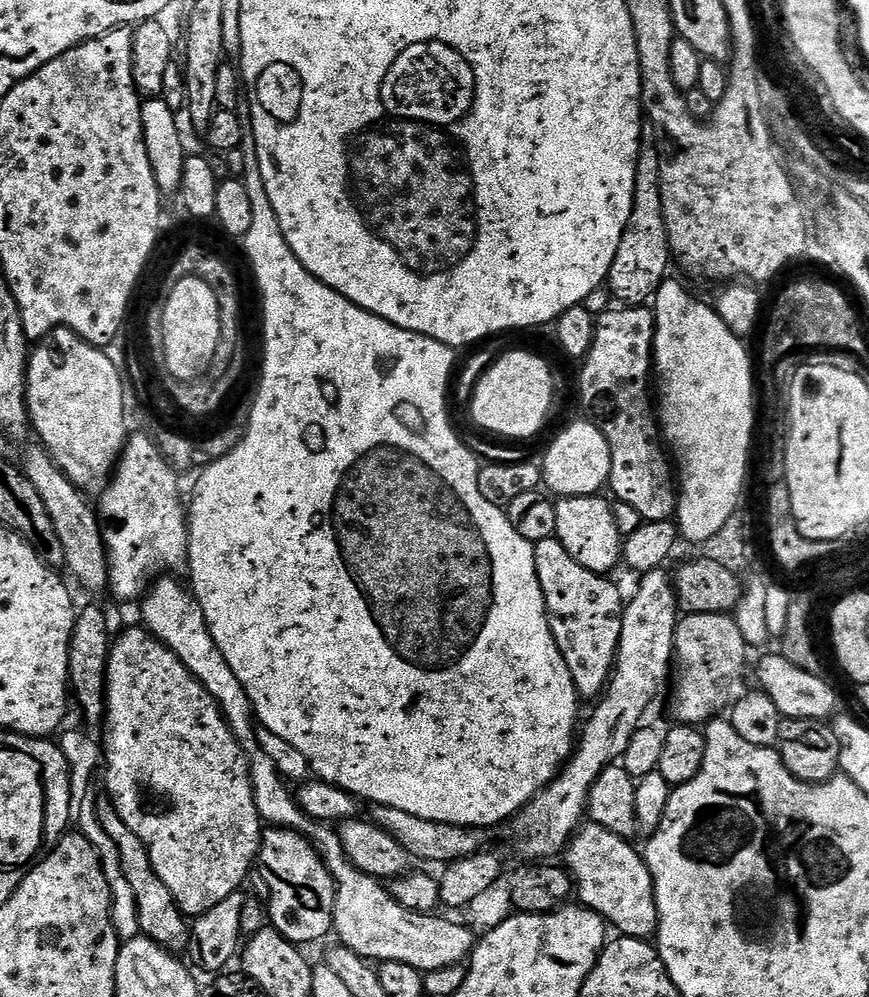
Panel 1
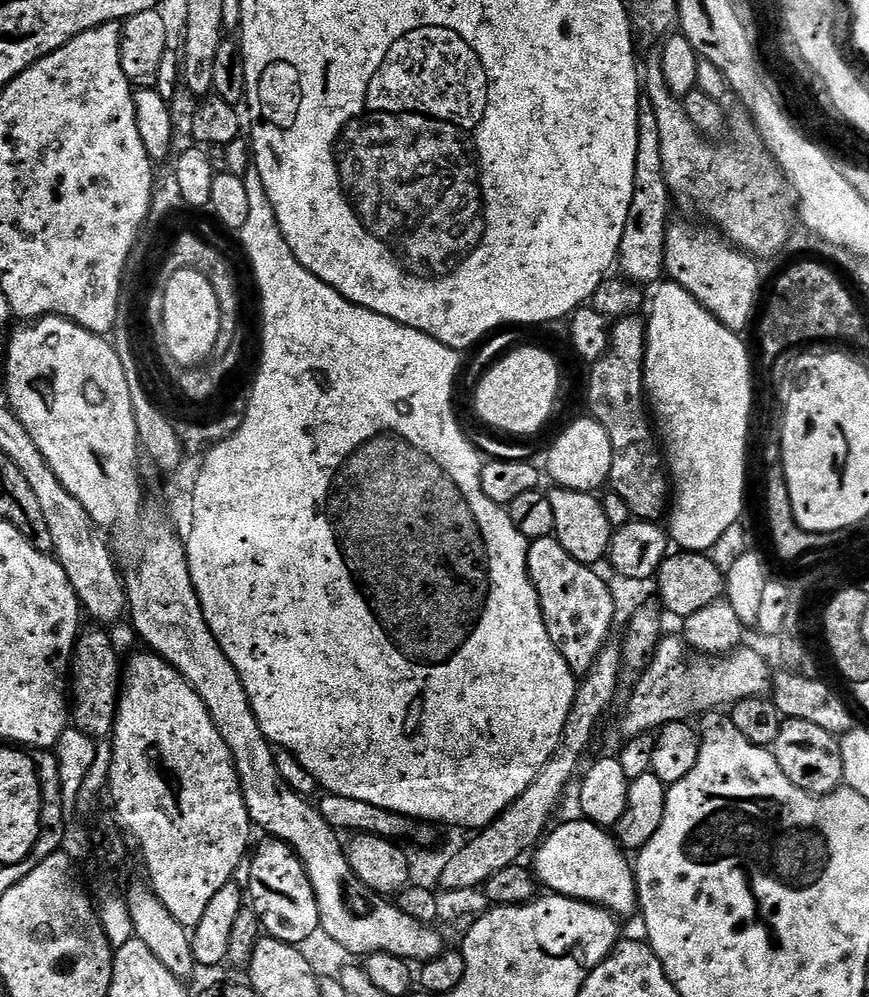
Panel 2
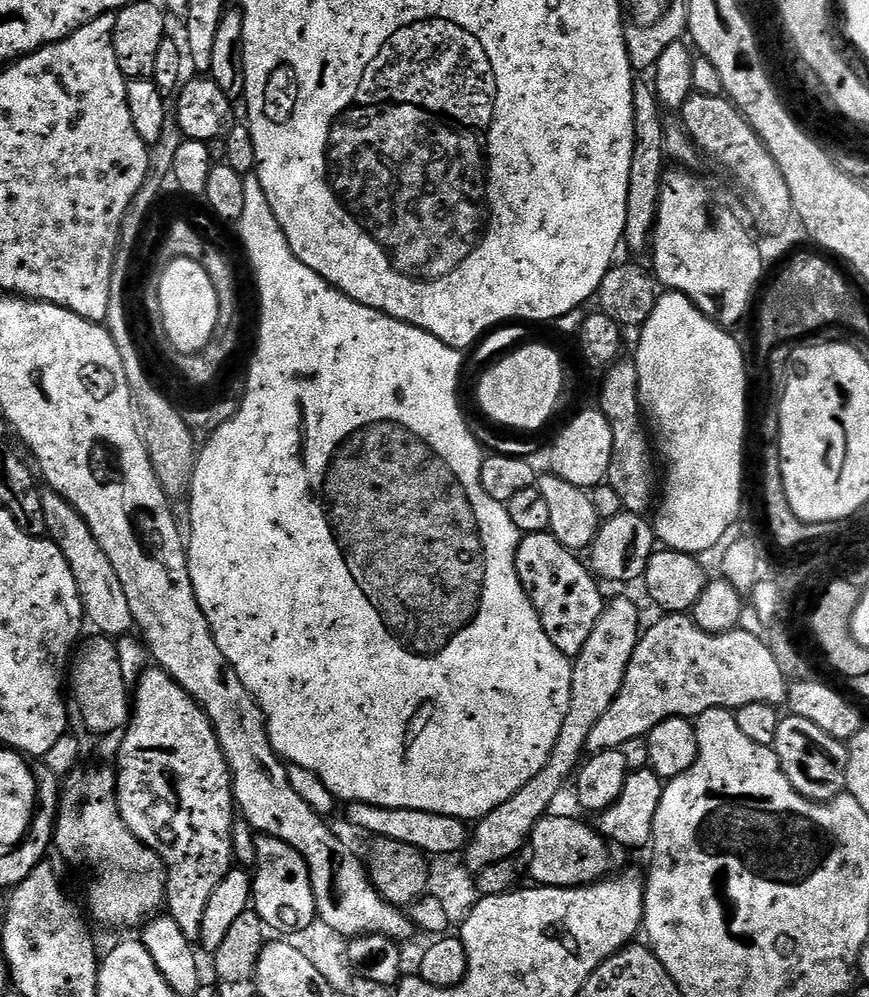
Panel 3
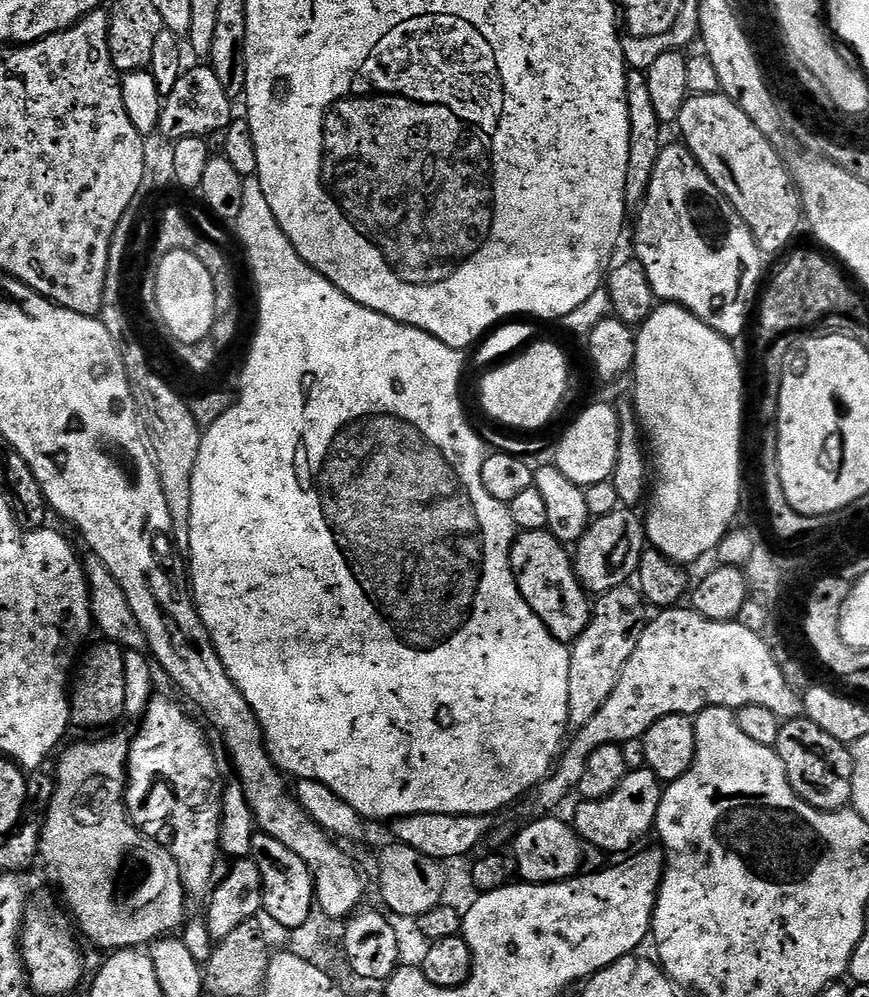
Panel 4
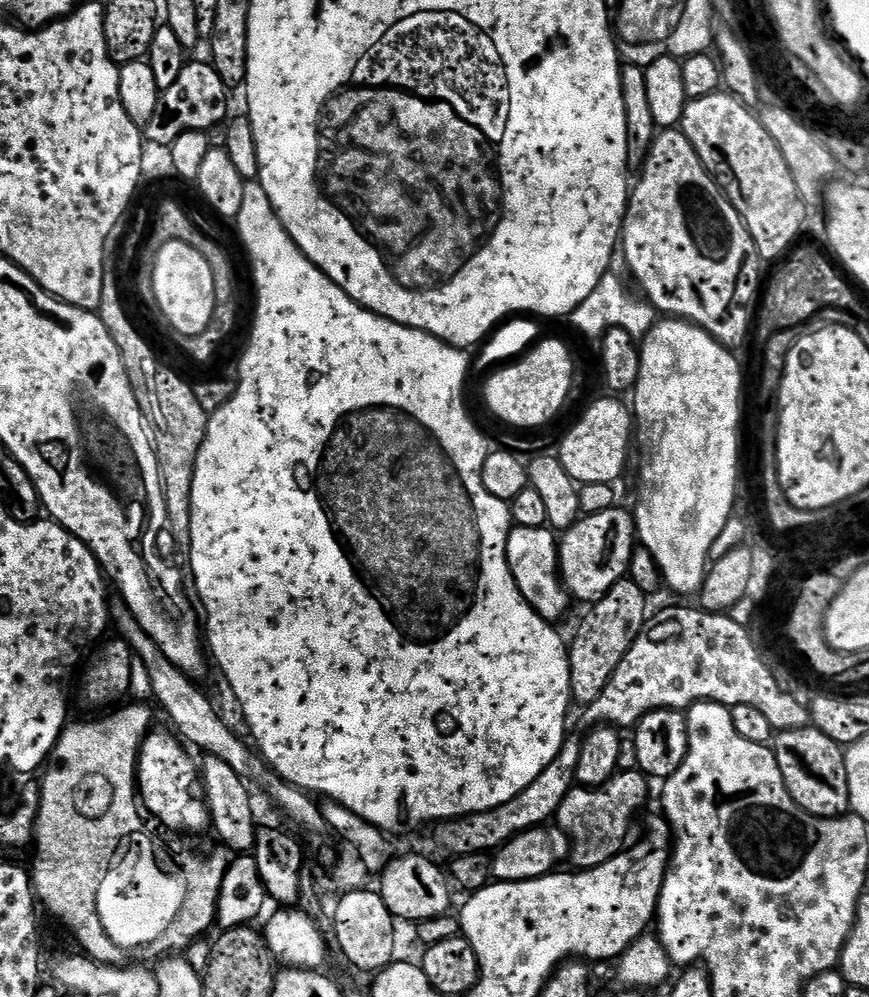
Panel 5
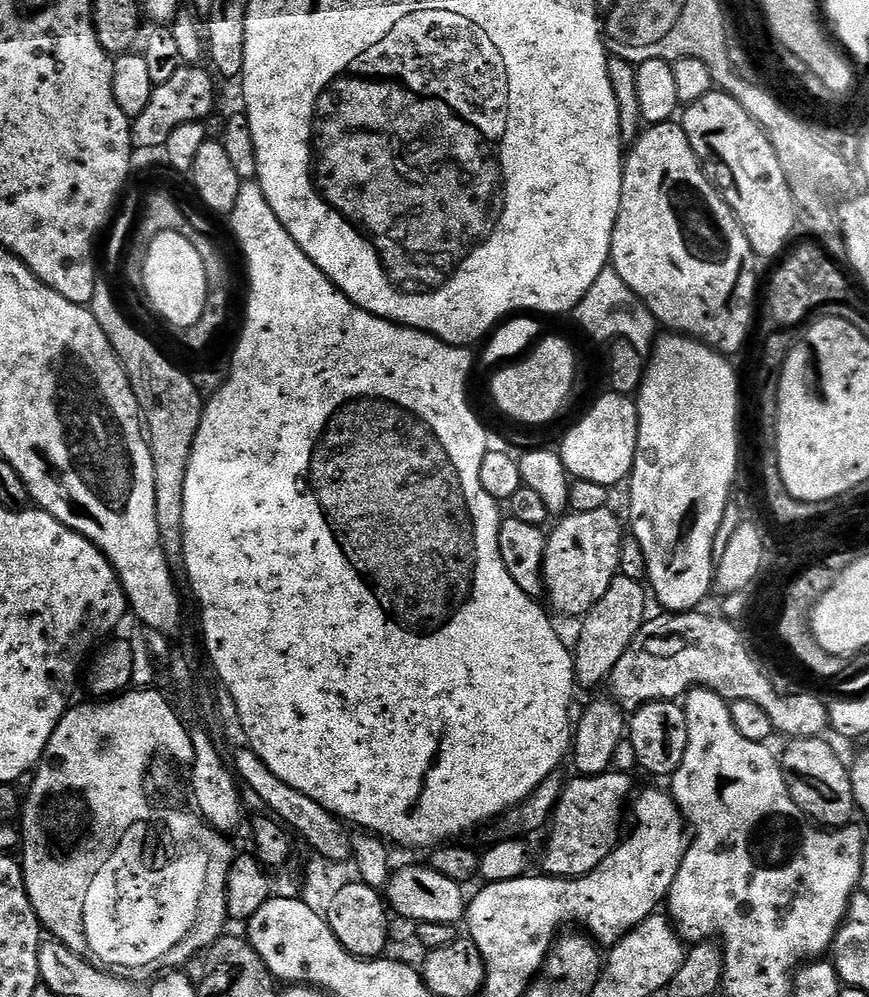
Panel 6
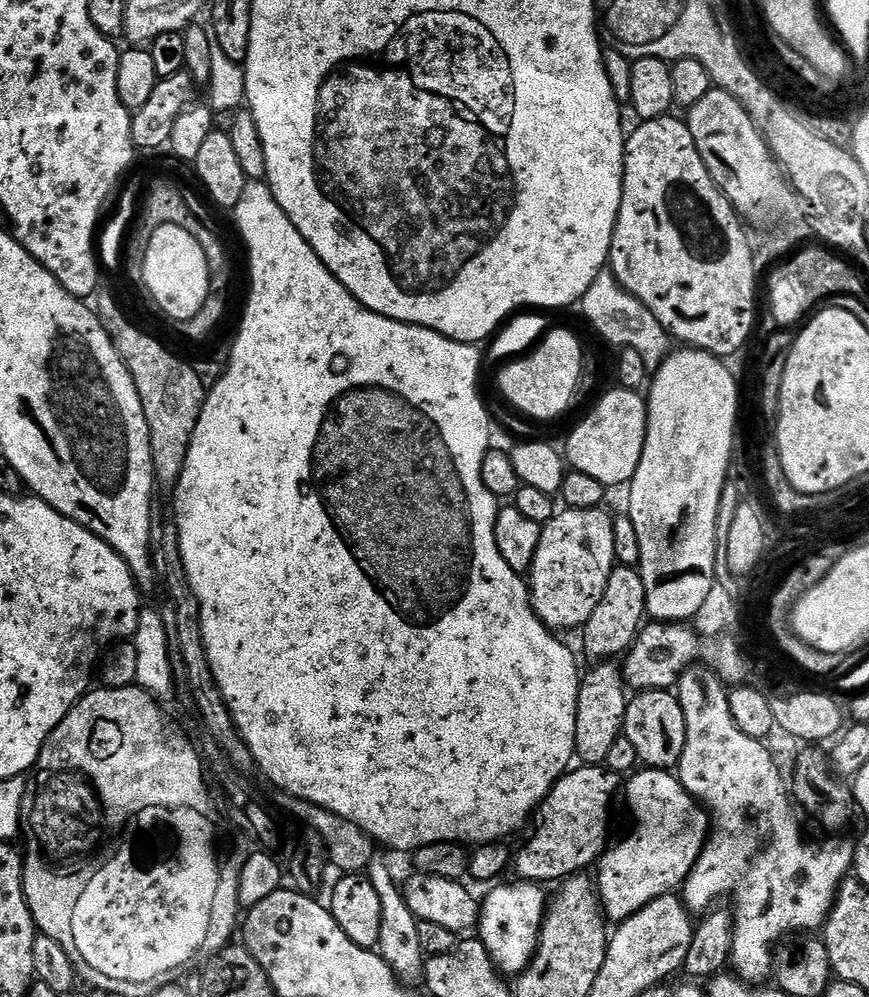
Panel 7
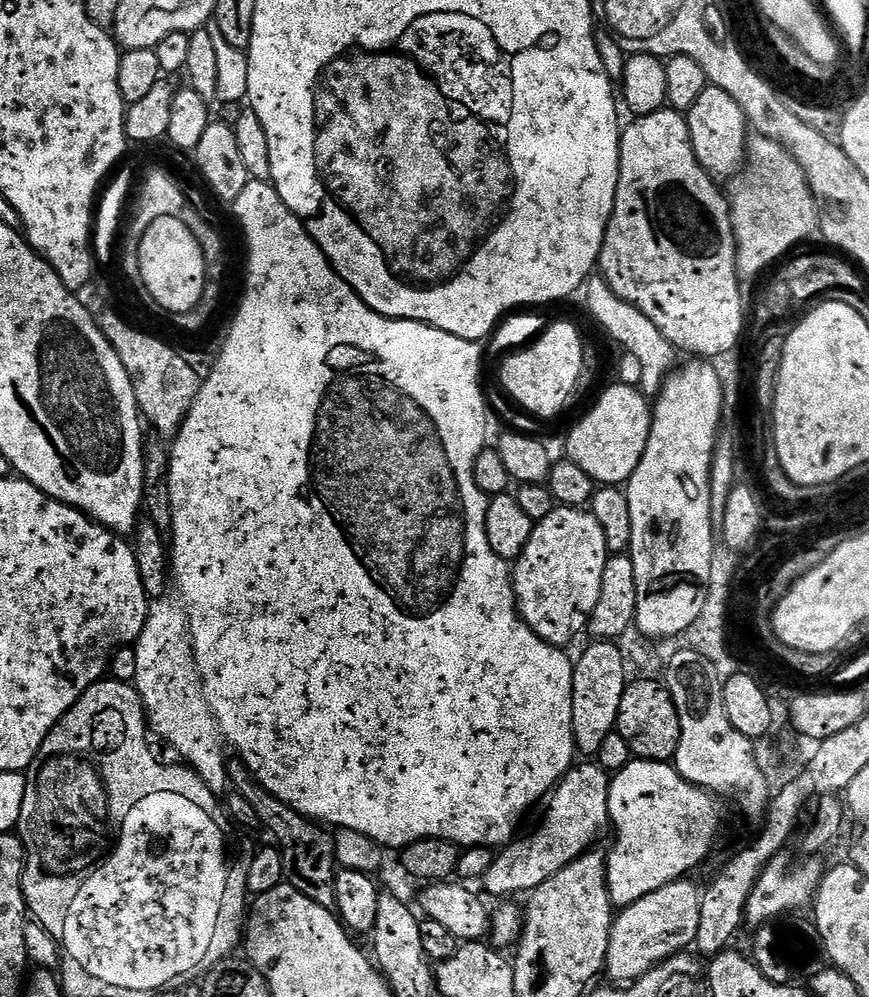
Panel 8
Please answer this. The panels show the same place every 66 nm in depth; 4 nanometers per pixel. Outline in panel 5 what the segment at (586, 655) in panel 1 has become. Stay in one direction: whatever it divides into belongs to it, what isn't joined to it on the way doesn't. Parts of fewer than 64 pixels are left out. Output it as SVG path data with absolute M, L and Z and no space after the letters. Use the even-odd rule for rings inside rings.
M513 527L506 542L506 558L510 566L510 574L526 602L534 611L549 622L557 622L574 604L564 581L560 578L560 545L553 529Z

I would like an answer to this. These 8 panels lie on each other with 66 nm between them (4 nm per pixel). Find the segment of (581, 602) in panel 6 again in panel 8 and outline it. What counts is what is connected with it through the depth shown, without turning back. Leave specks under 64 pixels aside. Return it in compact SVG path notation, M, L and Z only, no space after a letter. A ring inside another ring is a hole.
M557 506L547 518L542 518L533 523L530 538L511 565L510 571L512 574L512 589L516 592L516 608L520 612L520 617L530 626L530 630L534 630L534 634L538 634L538 638L542 638L547 644L568 646L568 643L570 643L580 631L583 633L585 629L587 629L588 620L594 614L594 606L598 606L598 594L602 594L602 573L606 571L606 562L608 561L609 555L610 553L606 546L606 534L602 530L602 526L598 526L598 518L594 518L591 511L583 508Z

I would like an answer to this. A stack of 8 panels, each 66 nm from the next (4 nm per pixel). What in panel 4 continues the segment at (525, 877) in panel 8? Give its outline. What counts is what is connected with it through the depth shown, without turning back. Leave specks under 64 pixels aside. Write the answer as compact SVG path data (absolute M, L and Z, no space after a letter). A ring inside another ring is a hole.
M646 766L631 769L620 779L616 789L606 798L601 800L581 799L576 813L570 816L570 823L585 845L592 847L593 844L600 852L631 853L637 847L635 844L647 832L651 833L655 829L658 806L664 797L664 789L665 785Z

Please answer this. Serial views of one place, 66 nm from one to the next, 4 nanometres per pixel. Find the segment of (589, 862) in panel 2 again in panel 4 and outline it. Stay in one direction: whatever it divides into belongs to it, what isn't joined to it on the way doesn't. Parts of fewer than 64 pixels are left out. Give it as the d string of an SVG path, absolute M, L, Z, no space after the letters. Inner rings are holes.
M544 814L540 820L532 820L516 836L516 841L512 844L512 856L514 861L514 872L516 872L521 881L525 884L557 884L559 880L571 880L581 871L584 864L584 851L586 845L580 836L576 833L575 828L567 819L559 820L559 815Z

